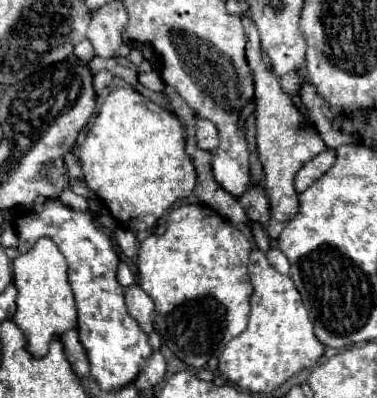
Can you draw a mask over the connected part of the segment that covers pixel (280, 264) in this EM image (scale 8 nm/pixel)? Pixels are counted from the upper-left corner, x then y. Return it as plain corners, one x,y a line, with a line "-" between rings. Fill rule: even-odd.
269,248
265,256
281,274
289,274
289,260
285,258
285,254
279,248

